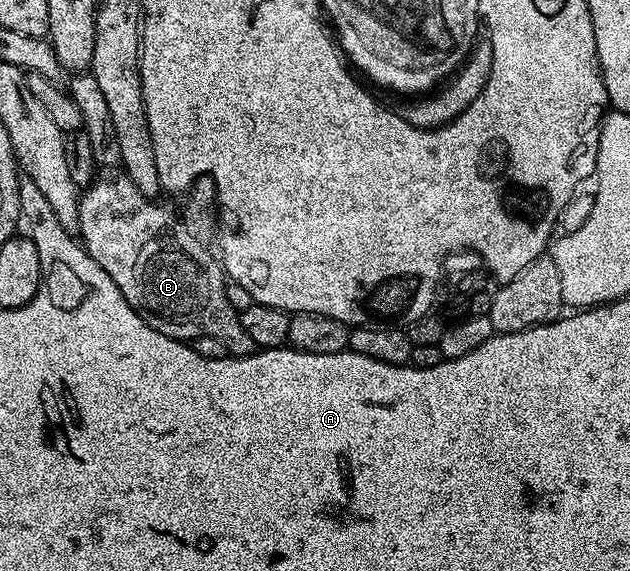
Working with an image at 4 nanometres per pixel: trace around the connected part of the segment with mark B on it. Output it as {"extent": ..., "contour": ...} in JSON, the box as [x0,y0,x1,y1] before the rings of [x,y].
{"extent":[78,177,256,355],"contour":[[[125,177],[119,179],[102,179],[91,182],[90,186],[81,192],[78,200],[78,230],[80,242],[86,252],[116,281],[116,289],[124,293],[128,305],[152,329],[164,333],[173,339],[193,341],[201,334],[216,337],[224,341],[227,352],[231,355],[252,355],[256,348],[252,337],[244,329],[240,318],[239,308],[230,304],[226,296],[227,276],[217,258],[209,255],[207,248],[192,233],[188,233],[186,224],[177,214],[165,211],[154,204],[155,200],[149,195],[140,193],[136,185]]]}

